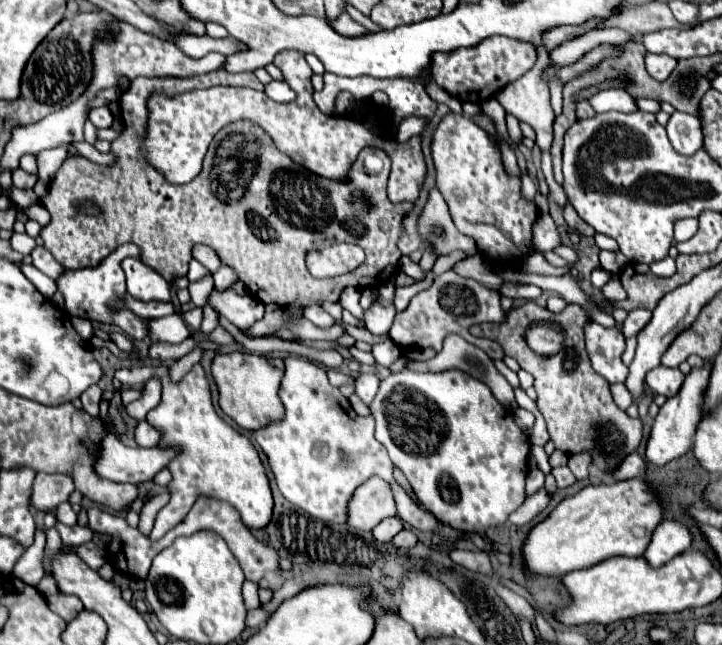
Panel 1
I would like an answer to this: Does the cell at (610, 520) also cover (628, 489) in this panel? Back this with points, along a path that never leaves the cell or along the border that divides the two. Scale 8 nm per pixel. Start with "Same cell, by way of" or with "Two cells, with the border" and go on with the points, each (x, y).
Same cell, by way of (632, 507)

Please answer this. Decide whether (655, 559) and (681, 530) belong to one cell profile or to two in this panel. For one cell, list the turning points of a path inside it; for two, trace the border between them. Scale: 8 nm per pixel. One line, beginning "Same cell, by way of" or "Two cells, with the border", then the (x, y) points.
Same cell, by way of (655, 551), (666, 545)

